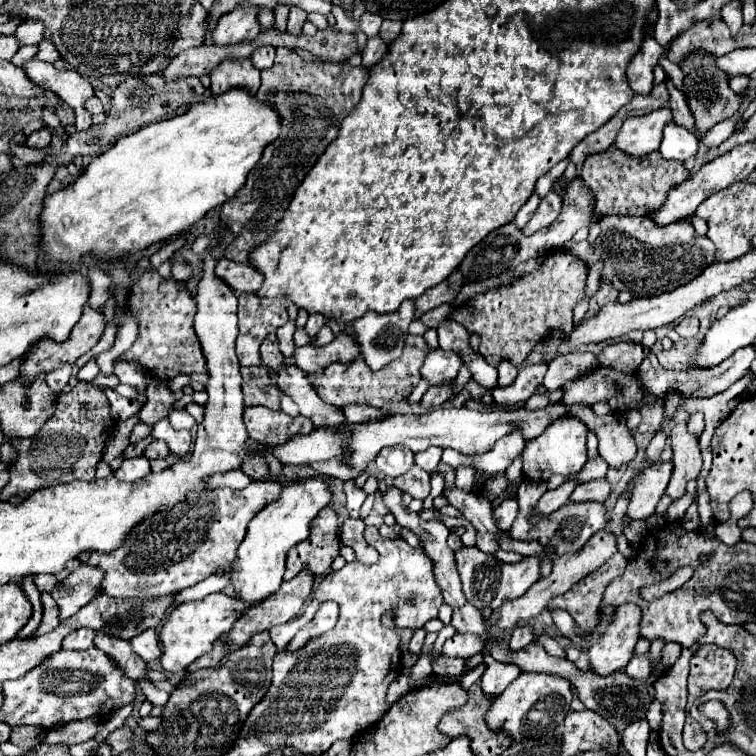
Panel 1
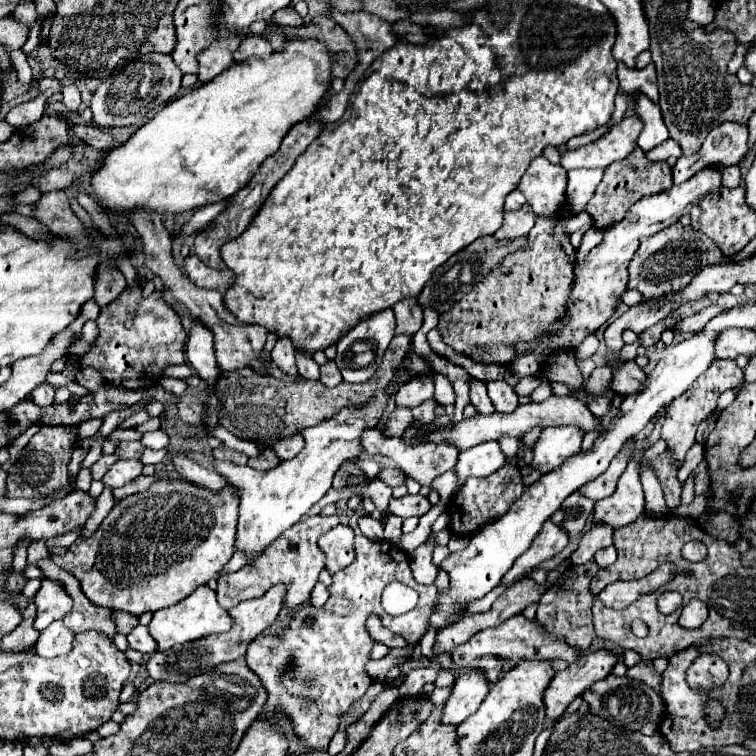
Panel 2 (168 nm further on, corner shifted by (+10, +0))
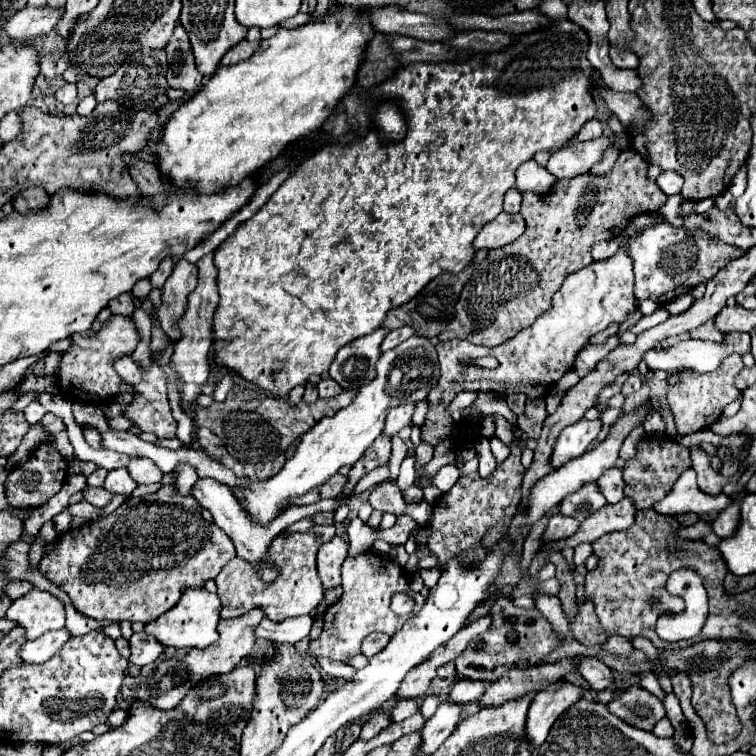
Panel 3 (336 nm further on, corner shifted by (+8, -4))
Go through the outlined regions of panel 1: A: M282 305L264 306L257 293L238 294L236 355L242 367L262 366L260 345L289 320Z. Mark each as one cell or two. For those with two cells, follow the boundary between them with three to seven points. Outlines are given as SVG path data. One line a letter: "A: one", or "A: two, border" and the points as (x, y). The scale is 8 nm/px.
A: one

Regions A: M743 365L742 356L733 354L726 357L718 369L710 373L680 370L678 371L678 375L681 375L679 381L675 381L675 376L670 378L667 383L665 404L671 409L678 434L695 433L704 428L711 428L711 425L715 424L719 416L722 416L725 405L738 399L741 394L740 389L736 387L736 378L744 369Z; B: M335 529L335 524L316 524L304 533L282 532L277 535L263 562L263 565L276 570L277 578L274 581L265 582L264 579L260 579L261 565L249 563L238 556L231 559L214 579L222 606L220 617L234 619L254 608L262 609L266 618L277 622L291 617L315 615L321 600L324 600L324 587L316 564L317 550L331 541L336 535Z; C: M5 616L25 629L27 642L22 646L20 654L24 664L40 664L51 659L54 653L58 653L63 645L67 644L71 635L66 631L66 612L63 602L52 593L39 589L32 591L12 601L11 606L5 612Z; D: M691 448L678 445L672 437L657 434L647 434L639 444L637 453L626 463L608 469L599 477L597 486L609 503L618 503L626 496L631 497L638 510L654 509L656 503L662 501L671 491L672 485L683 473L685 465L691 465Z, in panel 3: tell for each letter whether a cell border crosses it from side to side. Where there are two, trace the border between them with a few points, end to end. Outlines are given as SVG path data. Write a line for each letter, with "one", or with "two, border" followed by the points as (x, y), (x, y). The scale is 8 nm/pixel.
A: one
B: one
C: two, border (63, 628), (47, 630), (36, 638), (28, 640)
D: two, border (623, 465), (624, 480), (624, 495)

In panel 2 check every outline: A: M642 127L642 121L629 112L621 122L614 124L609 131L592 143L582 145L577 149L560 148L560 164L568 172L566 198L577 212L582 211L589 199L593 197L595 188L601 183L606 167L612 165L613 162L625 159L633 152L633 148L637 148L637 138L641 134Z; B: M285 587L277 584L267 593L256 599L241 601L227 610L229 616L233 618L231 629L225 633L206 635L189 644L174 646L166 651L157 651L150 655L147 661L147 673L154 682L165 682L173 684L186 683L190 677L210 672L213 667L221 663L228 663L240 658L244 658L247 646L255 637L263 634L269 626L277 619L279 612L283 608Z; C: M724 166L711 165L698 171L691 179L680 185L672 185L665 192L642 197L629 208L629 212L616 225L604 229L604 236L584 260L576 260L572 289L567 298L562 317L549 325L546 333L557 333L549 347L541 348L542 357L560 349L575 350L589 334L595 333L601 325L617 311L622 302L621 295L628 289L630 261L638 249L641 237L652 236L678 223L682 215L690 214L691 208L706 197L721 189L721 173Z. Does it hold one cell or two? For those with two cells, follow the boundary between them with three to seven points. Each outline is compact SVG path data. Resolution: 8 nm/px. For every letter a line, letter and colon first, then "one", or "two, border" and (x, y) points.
A: two, border (604, 169), (600, 167), (576, 168), (568, 172)
B: one
C: one

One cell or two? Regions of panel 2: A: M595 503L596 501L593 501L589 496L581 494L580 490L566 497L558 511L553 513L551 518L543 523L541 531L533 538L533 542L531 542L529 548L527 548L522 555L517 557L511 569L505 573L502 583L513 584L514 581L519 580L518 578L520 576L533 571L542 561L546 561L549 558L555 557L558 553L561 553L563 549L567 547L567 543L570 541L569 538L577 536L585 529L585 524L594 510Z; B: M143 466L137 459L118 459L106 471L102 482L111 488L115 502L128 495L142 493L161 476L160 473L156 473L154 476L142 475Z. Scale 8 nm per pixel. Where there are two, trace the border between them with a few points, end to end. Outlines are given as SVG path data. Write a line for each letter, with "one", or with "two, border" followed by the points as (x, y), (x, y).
A: two, border (549, 520), (559, 524), (570, 536)
B: two, border (141, 475), (139, 474), (127, 484), (111, 488)

